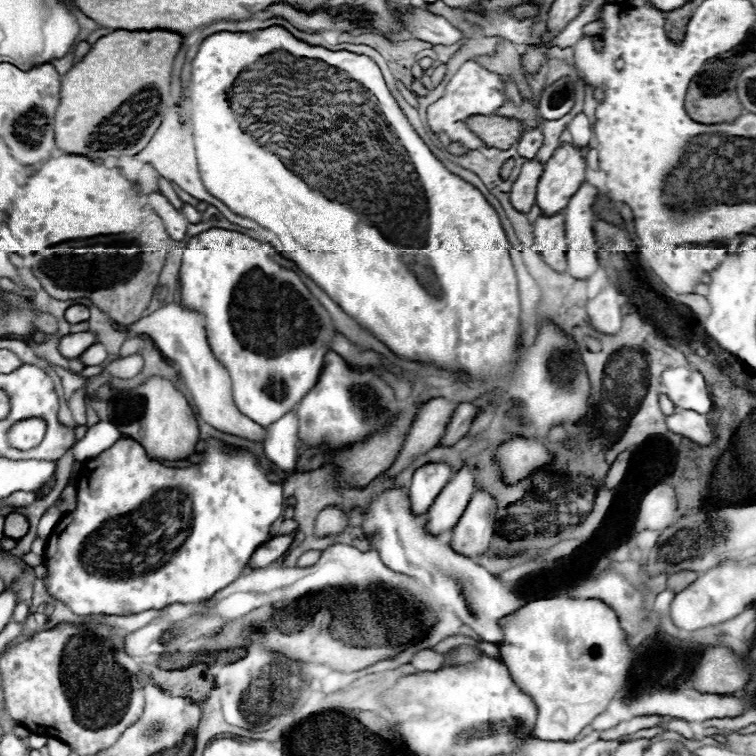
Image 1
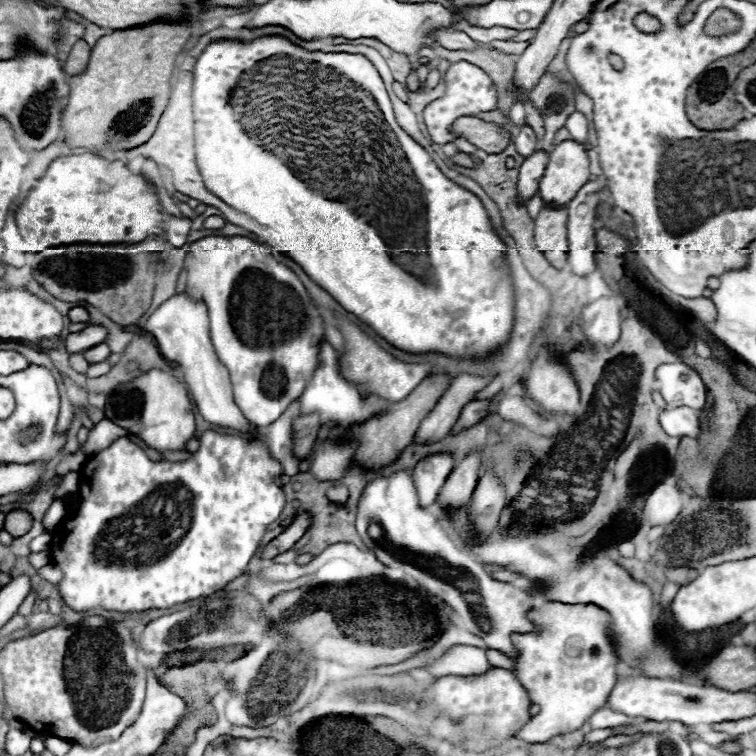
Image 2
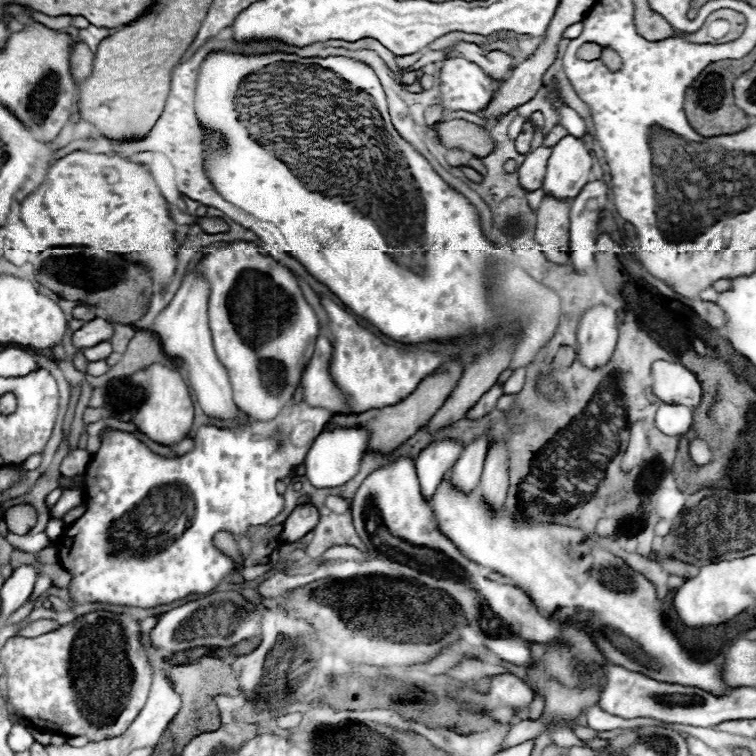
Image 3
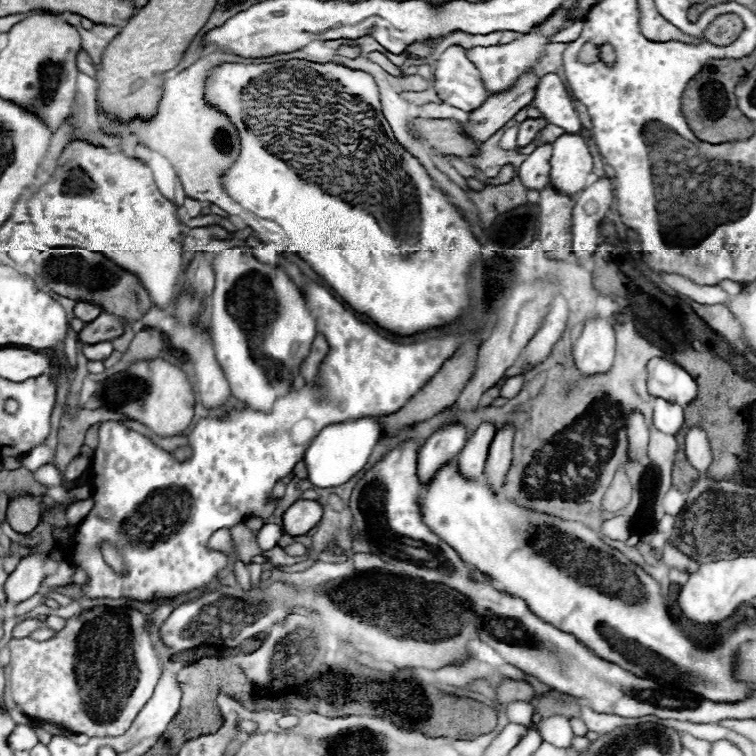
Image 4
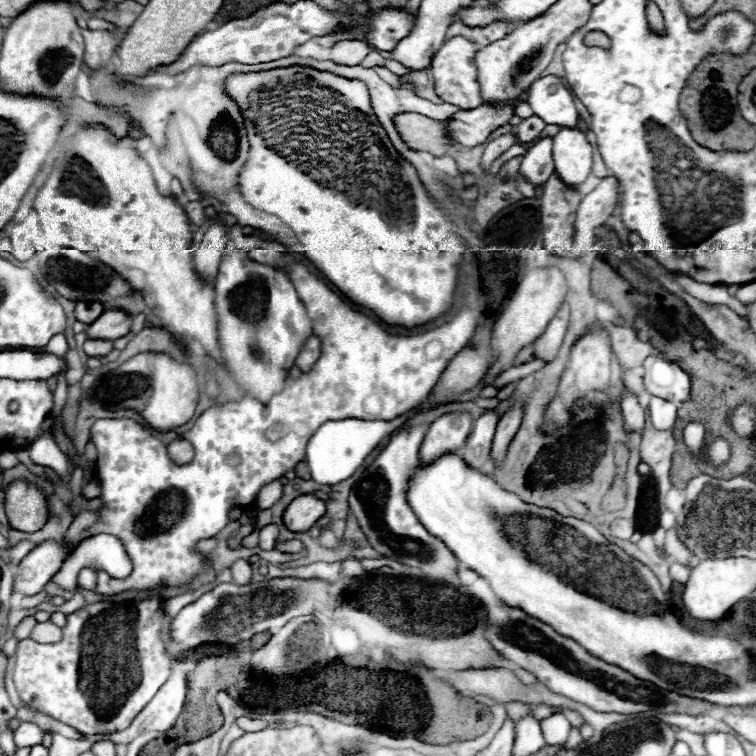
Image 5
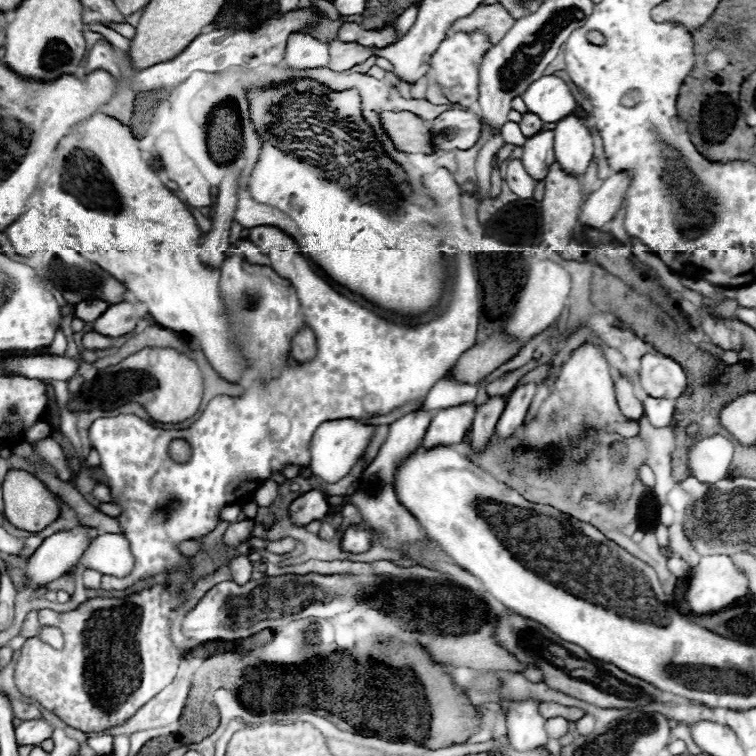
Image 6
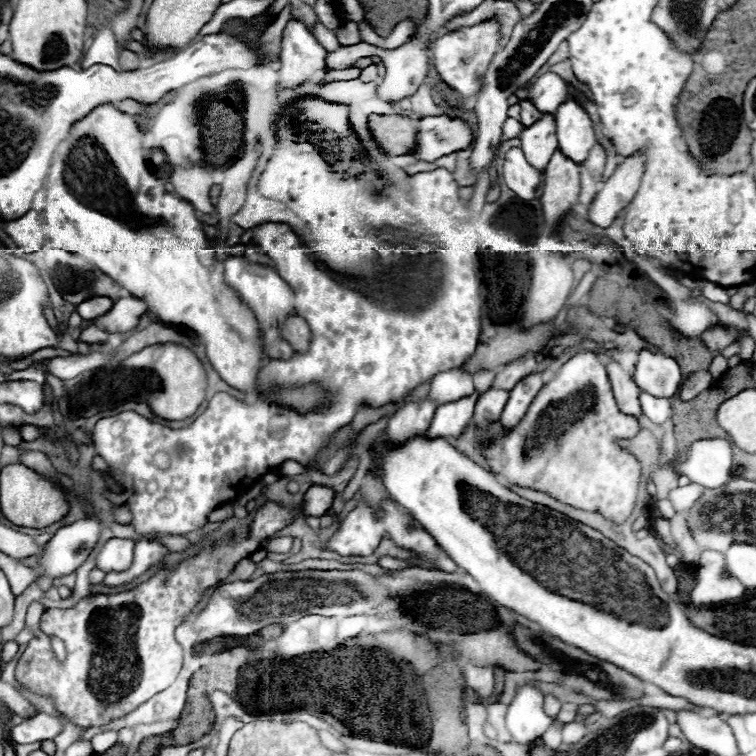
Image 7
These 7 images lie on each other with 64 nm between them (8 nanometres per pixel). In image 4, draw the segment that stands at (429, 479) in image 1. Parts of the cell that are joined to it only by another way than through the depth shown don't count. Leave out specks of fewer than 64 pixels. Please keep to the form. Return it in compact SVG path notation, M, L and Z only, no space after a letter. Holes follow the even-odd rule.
M450 424L432 434L418 452L418 478L424 486L430 486L436 472L454 460L466 444L466 428Z

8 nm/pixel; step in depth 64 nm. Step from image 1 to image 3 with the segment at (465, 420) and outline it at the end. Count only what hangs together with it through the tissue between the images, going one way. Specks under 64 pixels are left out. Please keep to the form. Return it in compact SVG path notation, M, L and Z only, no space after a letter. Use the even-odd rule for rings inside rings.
M498 386L490 388L490 390L466 412L466 418L468 418L468 420L478 420L478 418L486 416L488 412L492 412L492 410L496 408L496 400L498 400L498 398L500 398L500 396L498 396Z

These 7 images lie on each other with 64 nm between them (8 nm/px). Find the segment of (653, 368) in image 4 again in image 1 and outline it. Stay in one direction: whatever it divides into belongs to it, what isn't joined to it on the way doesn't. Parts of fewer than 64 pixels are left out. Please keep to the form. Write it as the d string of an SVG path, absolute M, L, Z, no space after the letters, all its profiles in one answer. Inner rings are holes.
M670 368L662 374L662 394L666 394L678 408L708 414L712 398L704 376L694 368Z

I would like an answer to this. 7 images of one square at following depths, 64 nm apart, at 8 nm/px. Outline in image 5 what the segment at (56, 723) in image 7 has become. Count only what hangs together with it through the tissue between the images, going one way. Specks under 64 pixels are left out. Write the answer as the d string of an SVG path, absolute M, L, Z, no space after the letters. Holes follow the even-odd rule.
M22 722L16 730L14 730L14 744L18 748L30 748L36 744L42 744L42 736L44 732L32 724L32 722Z

